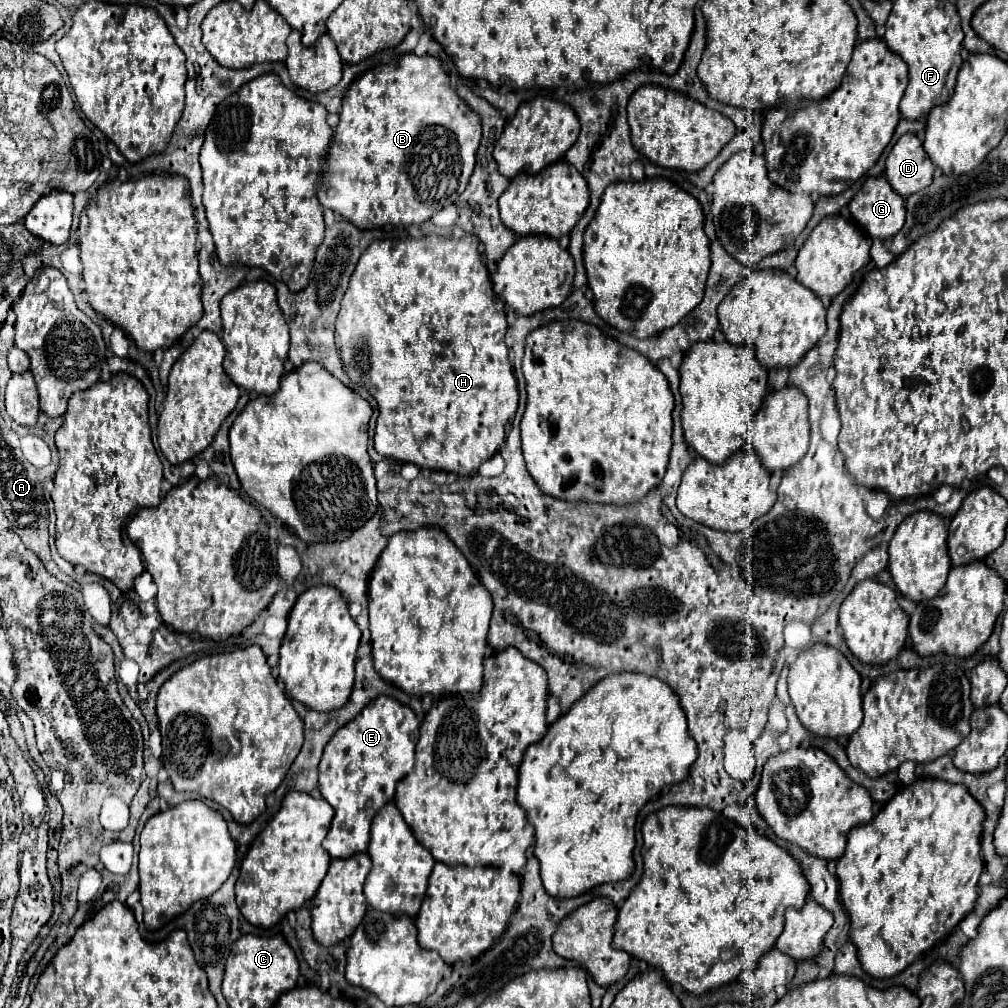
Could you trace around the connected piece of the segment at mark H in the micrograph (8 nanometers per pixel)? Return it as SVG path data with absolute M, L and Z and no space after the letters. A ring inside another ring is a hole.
M424 235L420 239L408 237L408 239L382 239L370 243L370 247L360 255L358 267L350 279L350 287L342 299L340 313L336 317L336 335L340 345L340 359L344 365L346 375L362 383L372 397L378 403L378 421L376 421L376 433L374 433L374 449L386 457L396 459L402 463L416 463L422 469L428 471L446 471L454 475L470 475L476 473L478 467L490 459L498 447L506 439L506 425L516 413L518 407L518 385L508 361L508 347L504 343L506 335L506 309L502 299L494 293L490 273L482 261L482 255L478 251L478 239L474 235L466 235L462 239L454 237L440 237L440 235Z

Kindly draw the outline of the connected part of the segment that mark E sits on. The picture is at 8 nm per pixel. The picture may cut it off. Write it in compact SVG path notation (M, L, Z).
M384 695L330 739L320 763L320 793L334 807L334 819L322 843L330 857L366 851L372 817L392 801L398 781L414 771L418 729L420 721L414 711Z

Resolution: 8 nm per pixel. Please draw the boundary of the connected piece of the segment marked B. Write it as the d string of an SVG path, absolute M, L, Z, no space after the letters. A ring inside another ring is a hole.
M404 53L404 55L400 55L398 61L379 65L377 68L367 70L358 76L358 79L350 85L350 91L346 91L346 95L342 99L340 123L334 129L332 143L330 143L326 157L324 157L324 163L322 163L318 201L326 209L332 209L334 213L342 215L344 219L348 219L350 223L354 223L360 229L374 229L374 227L382 227L386 223L404 225L404 227L406 225L420 225L420 223L428 221L436 211L452 205L458 199L458 195L462 195L462 191L466 189L468 179L474 171L476 149L480 145L480 135L482 135L482 119L478 119L478 115L474 115L474 111L470 111L470 107L466 107L466 103L450 89L448 81L450 79L444 73L444 69L436 57L430 57L430 55L418 57L414 53Z

